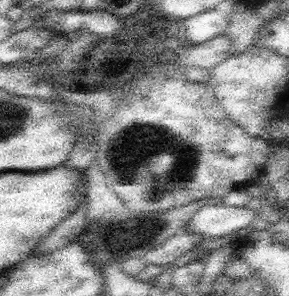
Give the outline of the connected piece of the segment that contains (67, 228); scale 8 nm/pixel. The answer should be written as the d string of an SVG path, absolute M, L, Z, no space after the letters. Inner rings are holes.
M85 199L85 203L81 203L81 207L79 207L75 213L71 213L69 219L65 219L63 223L59 223L59 225L35 247L35 251L33 251L31 255L51 253L51 251L55 251L55 249L59 249L59 247L65 247L67 243L73 243L75 237L81 237L79 233L81 233L81 231L85 229L85 225L87 225L85 213L87 213L87 199Z

